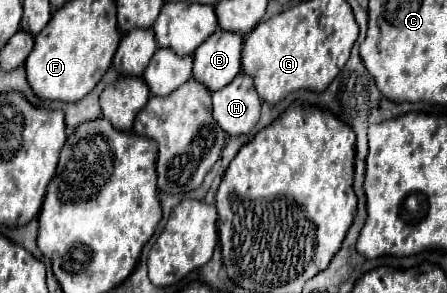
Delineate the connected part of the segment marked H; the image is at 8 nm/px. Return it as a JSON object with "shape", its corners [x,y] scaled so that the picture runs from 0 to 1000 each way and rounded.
{"shape":[[[535,249],[508,297],[477,317],[477,399],[490,420],[490,433],[499,433],[503,454],[512,461],[557,454],[575,427],[579,372],[584,372],[584,338],[570,311],[570,270],[548,249]]]}

